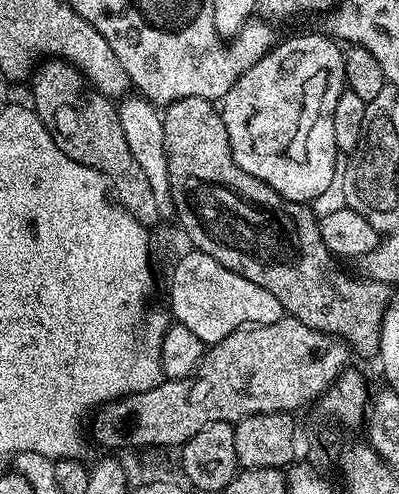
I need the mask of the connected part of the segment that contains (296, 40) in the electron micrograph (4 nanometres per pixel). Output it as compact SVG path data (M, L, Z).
M328 35L322 36L293 36L270 48L268 54L259 58L255 66L251 66L231 86L231 90L223 97L219 104L219 111L223 118L223 126L227 126L227 138L231 146L231 154L235 162L247 174L259 178L267 186L271 186L280 196L288 200L294 200L300 204L311 202L331 183L331 178L339 172L339 153L335 146L335 102L339 102L339 94L346 91L345 86L345 58L342 49Z

